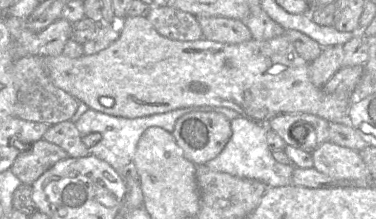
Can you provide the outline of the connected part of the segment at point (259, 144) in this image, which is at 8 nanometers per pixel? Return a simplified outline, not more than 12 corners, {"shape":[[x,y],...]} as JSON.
{"shape":[[244,117],[205,165],[216,172],[291,185],[295,166],[280,164],[267,127]]}

